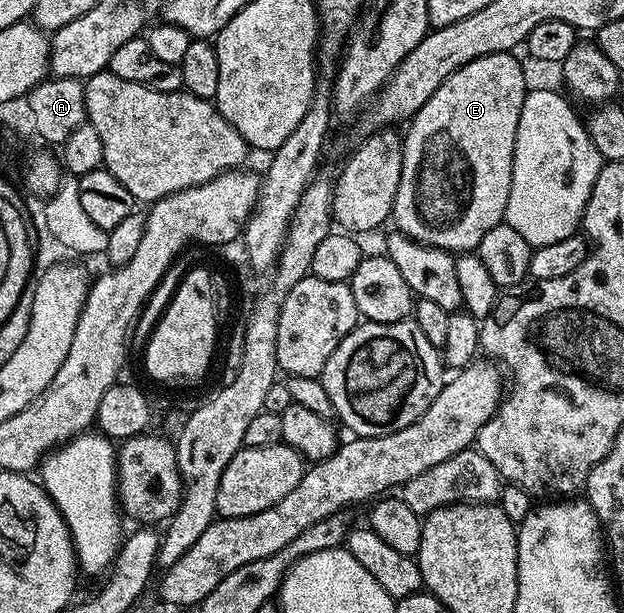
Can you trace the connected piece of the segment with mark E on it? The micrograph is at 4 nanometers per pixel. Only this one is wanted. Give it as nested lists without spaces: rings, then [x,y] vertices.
[[[498,52],[461,66],[461,70],[449,74],[437,86],[429,102],[411,117],[403,136],[401,182],[397,182],[393,213],[393,224],[398,231],[452,254],[471,254],[493,226],[504,223],[515,161],[517,122],[529,91],[523,64],[517,57],[510,52]]]

